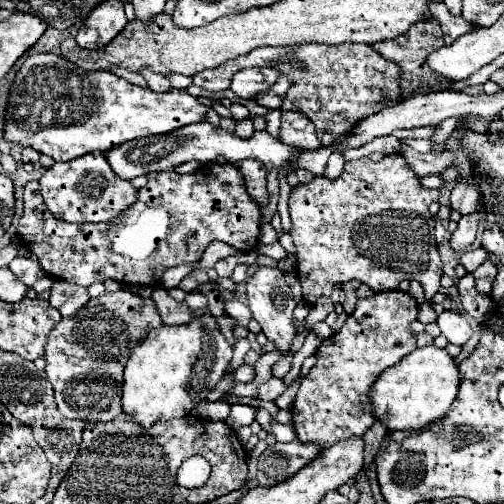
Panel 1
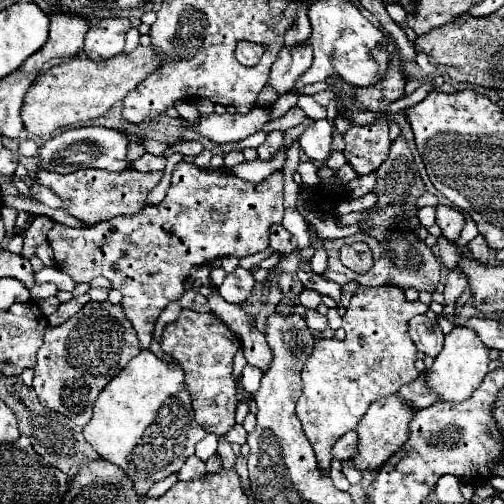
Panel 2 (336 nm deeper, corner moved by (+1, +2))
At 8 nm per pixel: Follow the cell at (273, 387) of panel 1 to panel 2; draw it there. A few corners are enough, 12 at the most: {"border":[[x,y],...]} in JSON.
{"border":[[183,309],[161,333],[181,361],[195,419],[235,425],[241,341],[213,313]]}

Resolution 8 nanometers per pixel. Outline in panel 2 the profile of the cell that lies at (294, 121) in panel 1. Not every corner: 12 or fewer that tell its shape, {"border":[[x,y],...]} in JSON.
{"border":[[313,121],[299,137],[313,161],[325,161],[331,151],[331,125]]}

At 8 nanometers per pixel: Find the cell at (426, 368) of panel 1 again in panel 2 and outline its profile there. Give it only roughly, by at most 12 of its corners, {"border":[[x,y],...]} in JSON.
{"border":[[453,327],[425,387],[461,403],[481,385],[487,347],[475,331]]}

